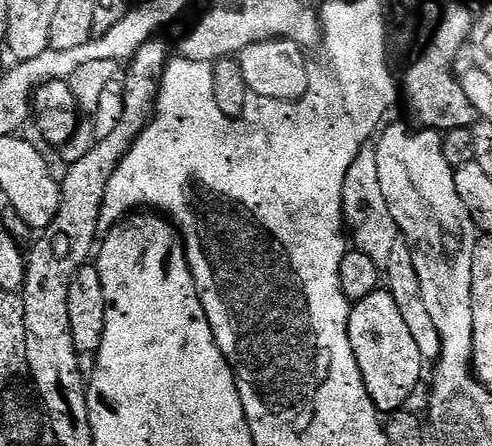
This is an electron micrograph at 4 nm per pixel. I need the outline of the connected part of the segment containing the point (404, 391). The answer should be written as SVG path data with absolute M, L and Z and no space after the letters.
M377 290L351 305L348 313L348 337L350 350L358 362L366 394L381 414L399 412L420 384L420 371L426 368L420 351L414 346L391 292Z

